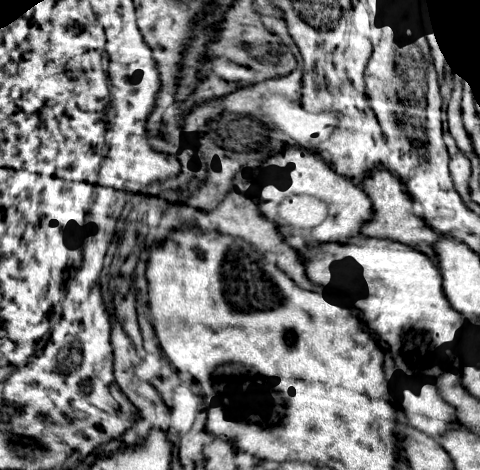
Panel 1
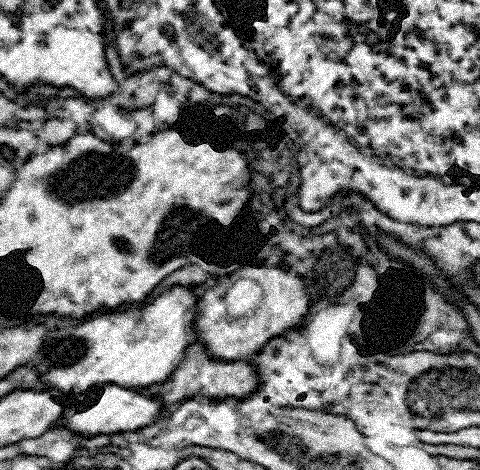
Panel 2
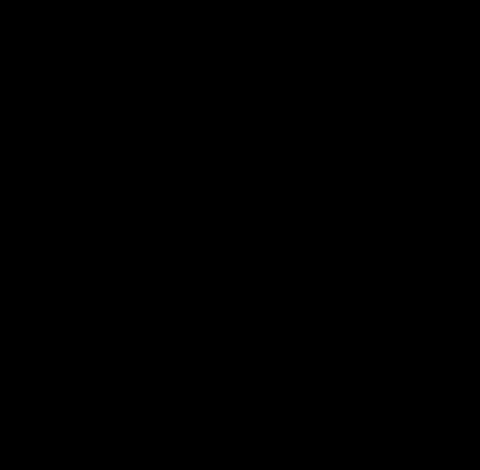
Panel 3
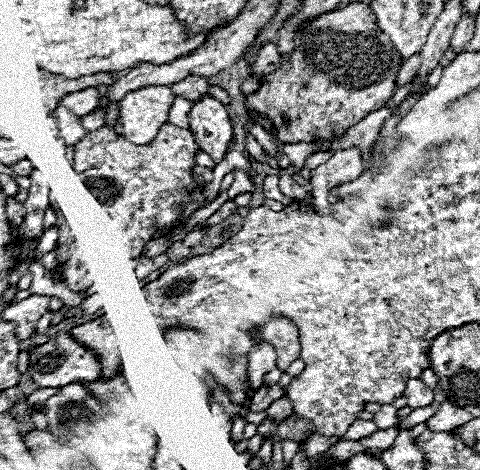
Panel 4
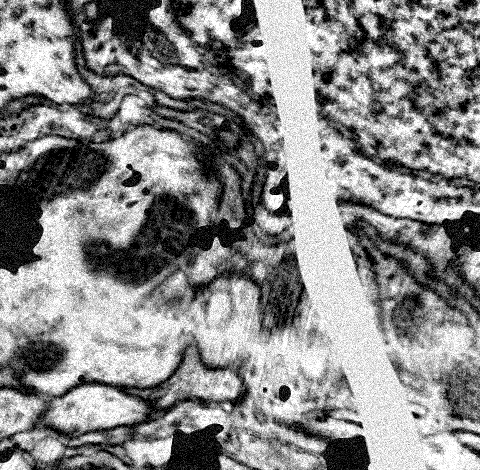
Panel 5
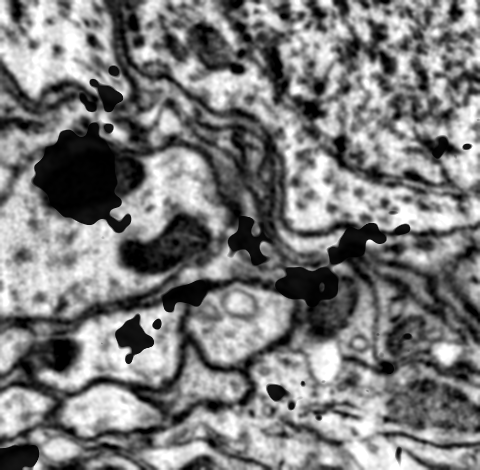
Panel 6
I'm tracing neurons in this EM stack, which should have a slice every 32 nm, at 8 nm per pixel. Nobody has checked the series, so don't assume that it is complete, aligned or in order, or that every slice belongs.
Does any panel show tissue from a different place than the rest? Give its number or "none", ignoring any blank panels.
4

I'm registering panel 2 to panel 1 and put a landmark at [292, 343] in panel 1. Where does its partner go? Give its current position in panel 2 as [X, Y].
[117, 242]

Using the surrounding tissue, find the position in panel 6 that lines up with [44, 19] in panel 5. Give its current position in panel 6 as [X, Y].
[80, 0]

